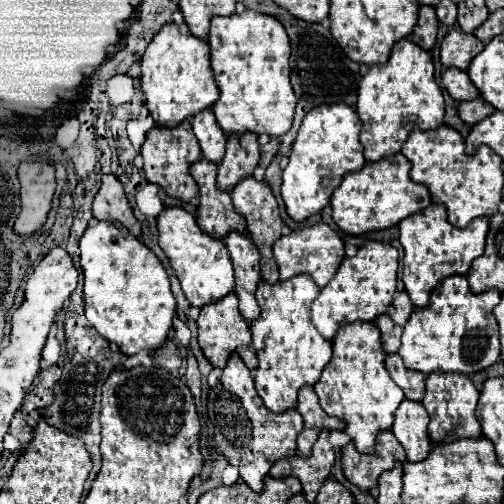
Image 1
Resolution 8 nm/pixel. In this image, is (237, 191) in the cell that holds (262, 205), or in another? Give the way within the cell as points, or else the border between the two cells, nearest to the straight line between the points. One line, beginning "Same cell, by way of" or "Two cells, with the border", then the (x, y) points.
Same cell, by way of (241, 201)

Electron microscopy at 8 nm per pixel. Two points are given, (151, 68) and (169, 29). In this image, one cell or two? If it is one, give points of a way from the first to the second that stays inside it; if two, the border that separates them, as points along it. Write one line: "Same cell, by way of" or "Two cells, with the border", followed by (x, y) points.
Same cell, by way of (160, 49)

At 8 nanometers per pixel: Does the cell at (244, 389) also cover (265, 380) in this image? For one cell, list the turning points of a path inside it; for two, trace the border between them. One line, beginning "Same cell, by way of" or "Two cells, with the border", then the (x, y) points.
Two cells, with the border (252, 372), (256, 390), (260, 398), (262, 398), (264, 406), (270, 412), (283, 414), (295, 409)

